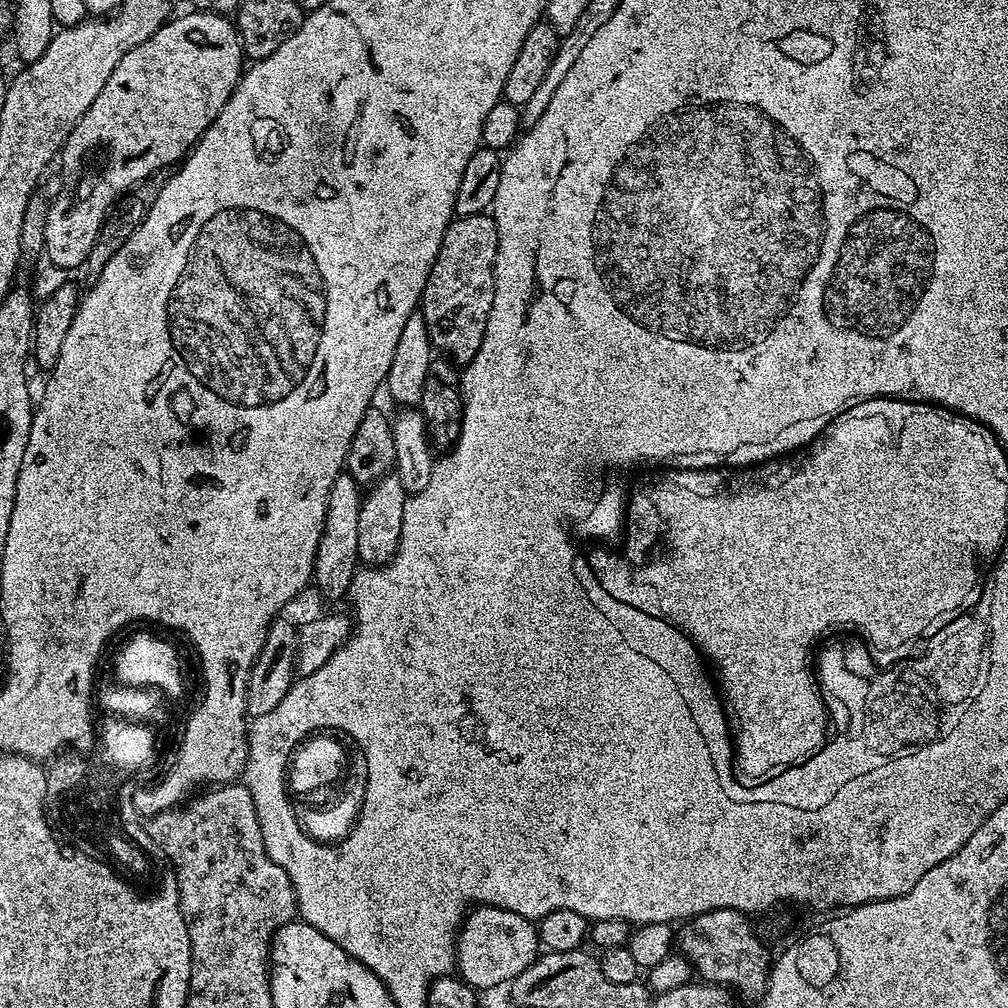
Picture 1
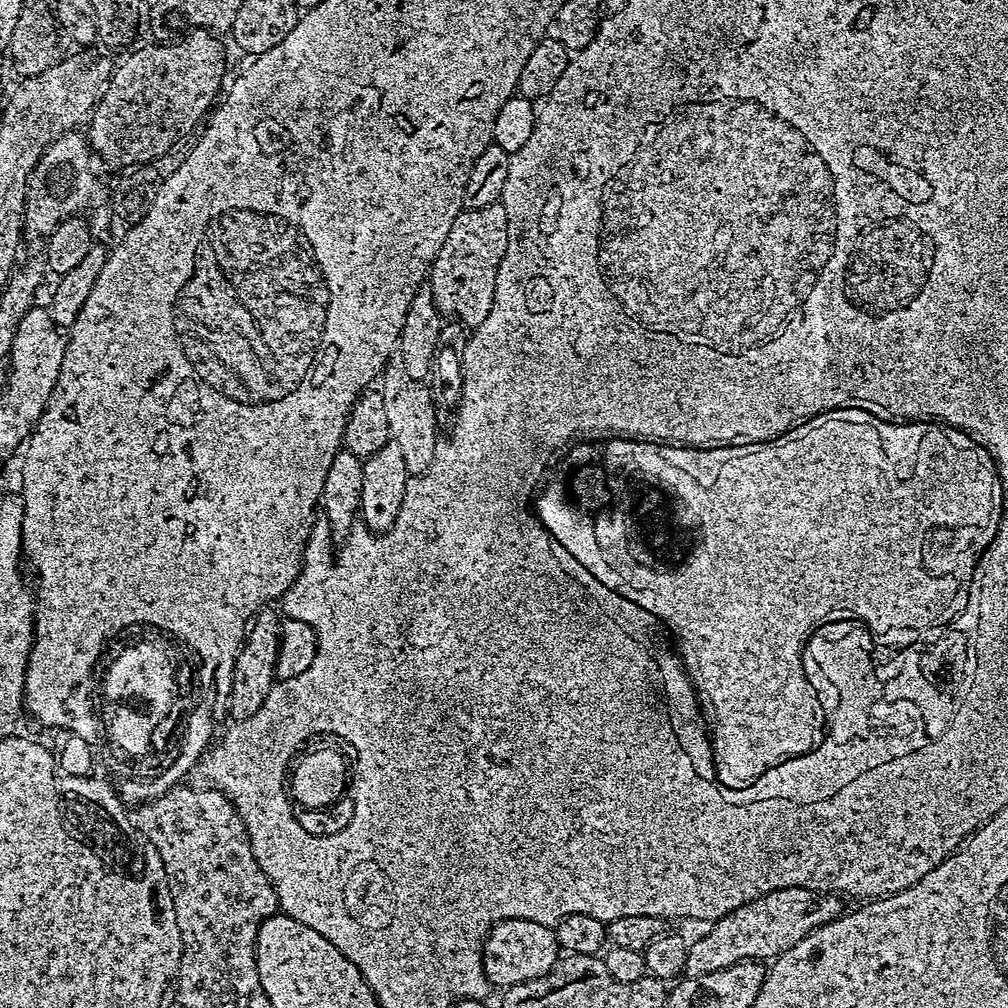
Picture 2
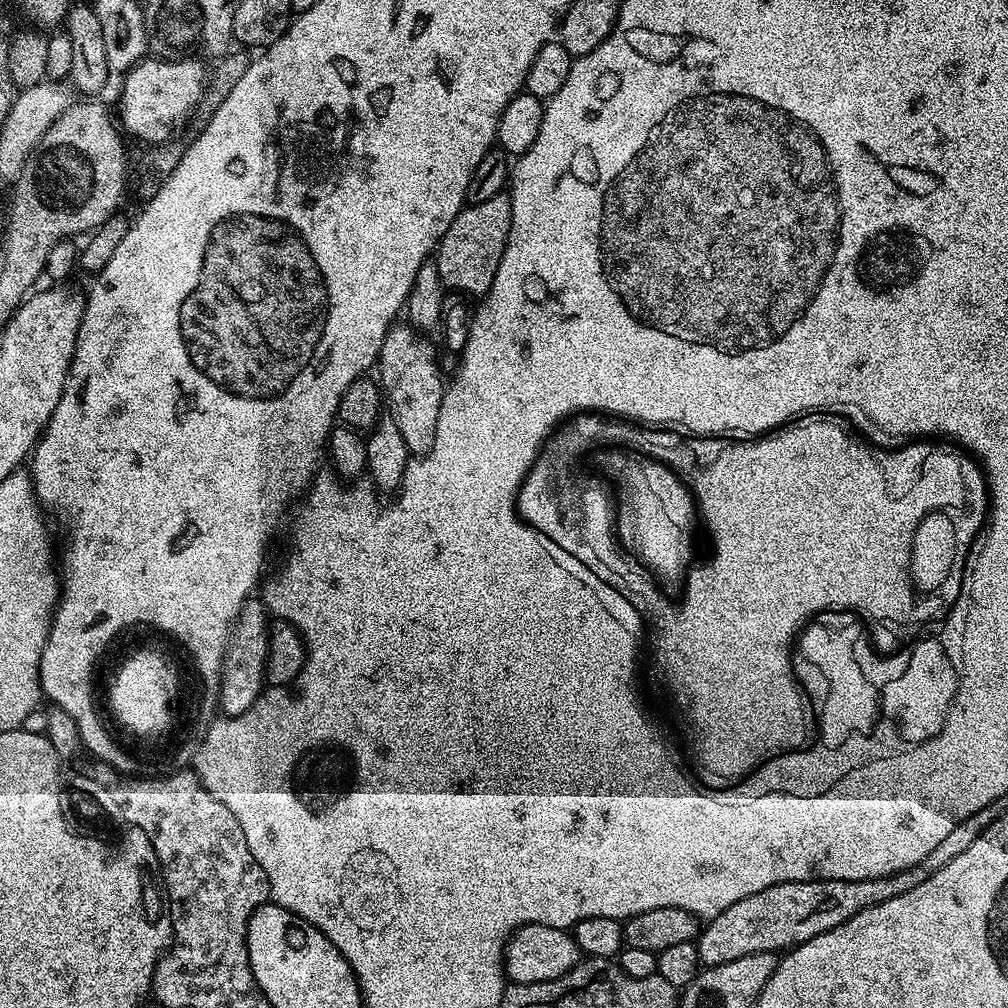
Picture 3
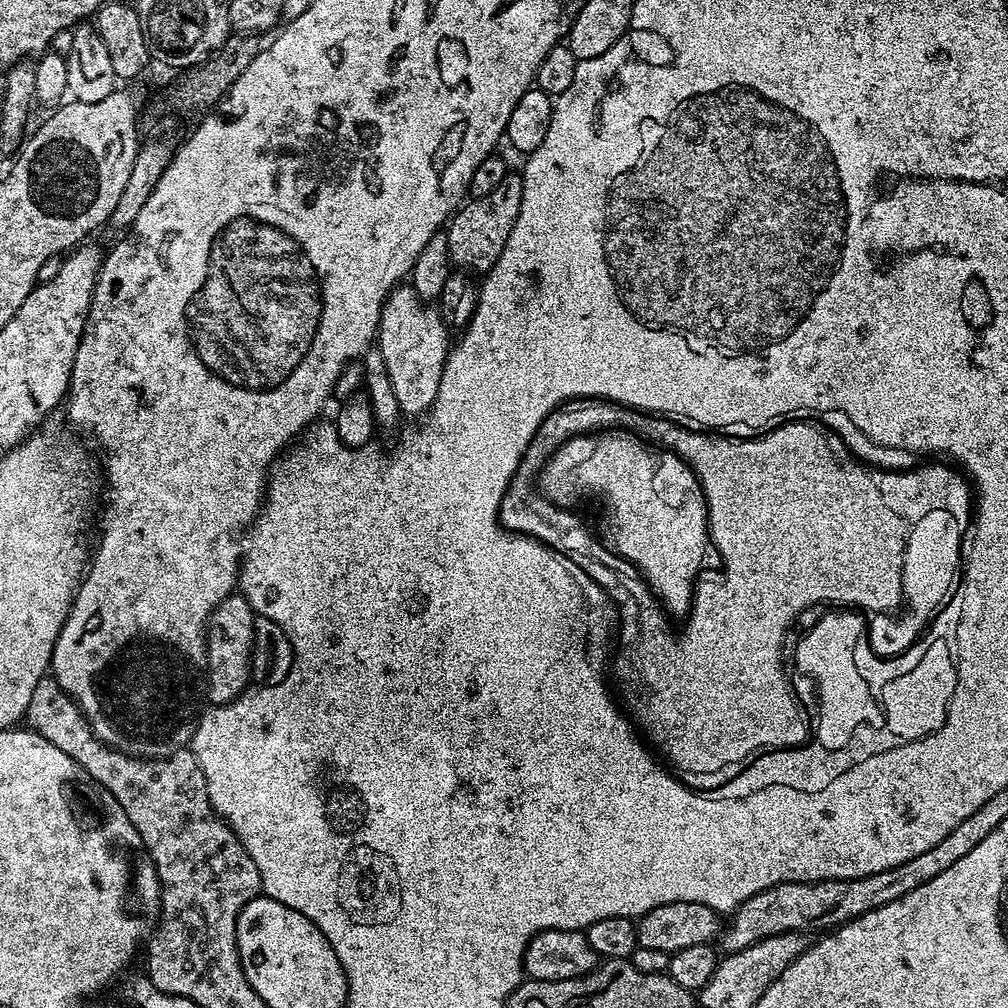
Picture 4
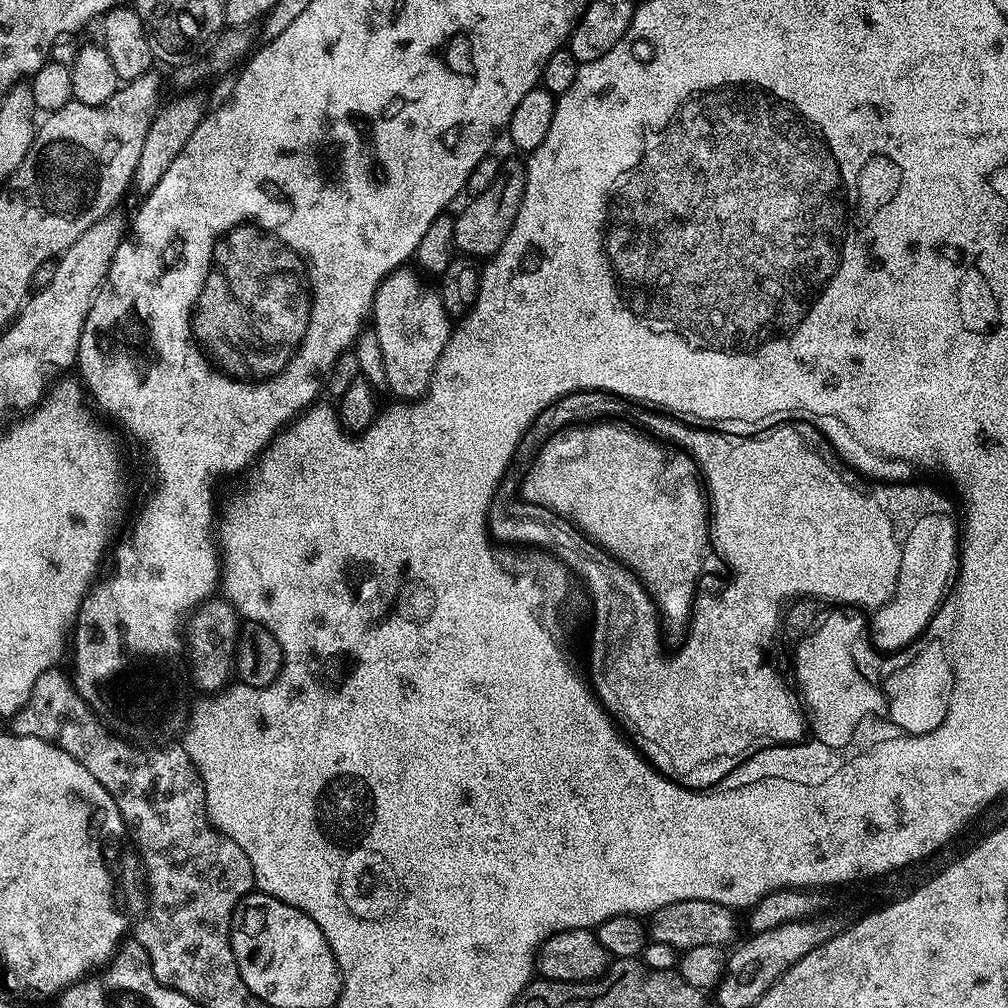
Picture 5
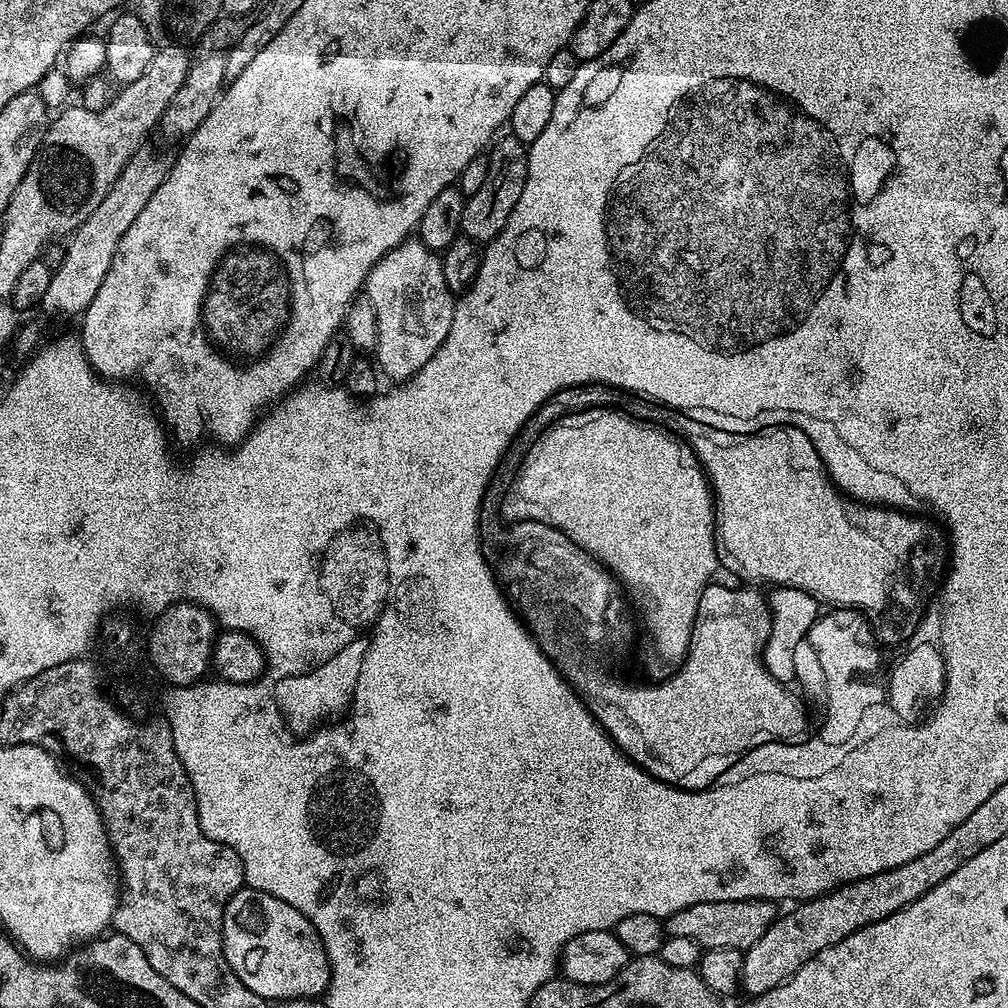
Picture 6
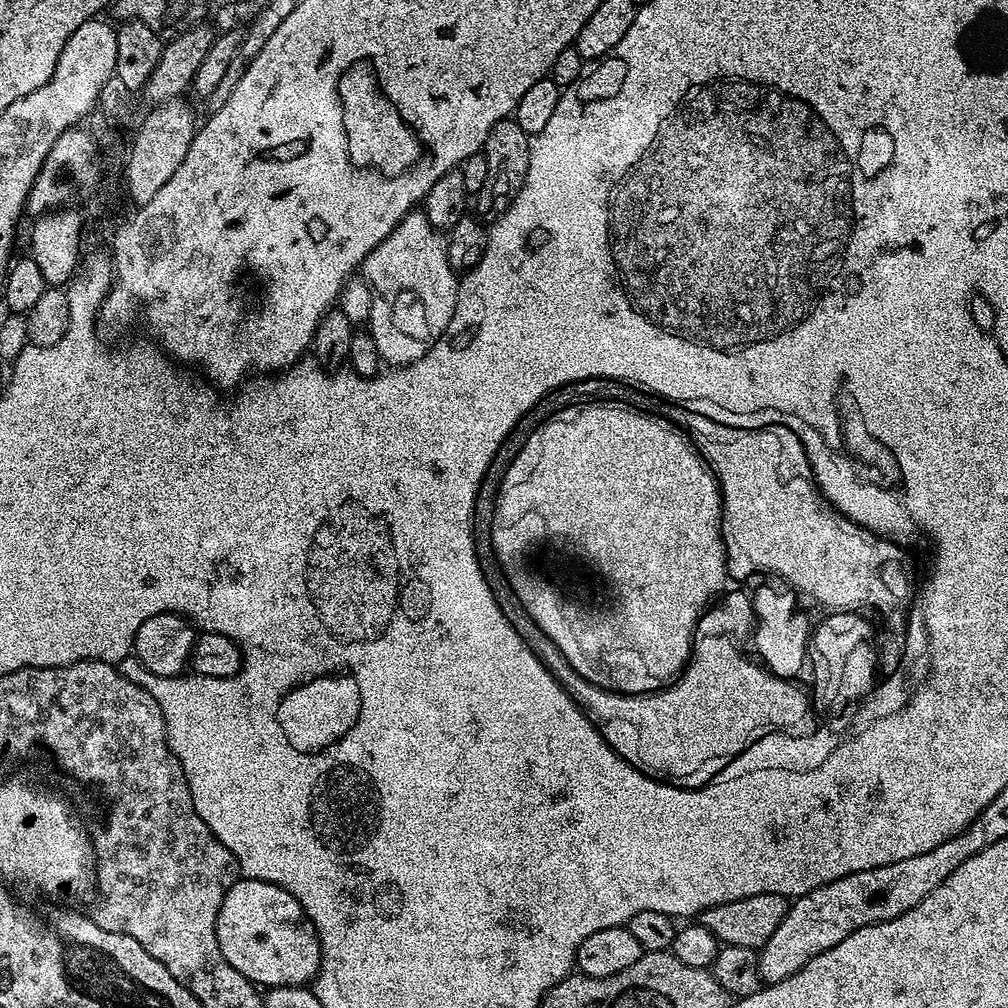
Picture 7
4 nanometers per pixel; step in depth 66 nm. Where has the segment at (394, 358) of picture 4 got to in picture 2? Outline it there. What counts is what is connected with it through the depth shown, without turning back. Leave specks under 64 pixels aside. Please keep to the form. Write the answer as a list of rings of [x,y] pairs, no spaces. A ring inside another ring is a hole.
[[[389,366],[382,373],[382,393],[385,398],[386,417],[389,422],[391,440],[398,442],[402,459],[406,462],[409,477],[423,476],[432,471],[436,460],[438,439],[436,440],[436,416],[438,409],[432,400],[431,388],[423,383],[407,378],[400,378],[396,384],[395,367]]]

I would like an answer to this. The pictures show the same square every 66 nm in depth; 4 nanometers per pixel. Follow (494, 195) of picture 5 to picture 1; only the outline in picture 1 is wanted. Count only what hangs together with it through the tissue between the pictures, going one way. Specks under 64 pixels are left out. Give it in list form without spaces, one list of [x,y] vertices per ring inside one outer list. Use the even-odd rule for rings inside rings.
[[[490,214],[462,216],[453,219],[444,232],[438,254],[426,278],[424,293],[420,295],[418,310],[424,316],[433,349],[443,354],[457,366],[467,366],[478,352],[490,318],[490,306],[494,302],[496,285],[496,255],[498,254],[498,226]]]

